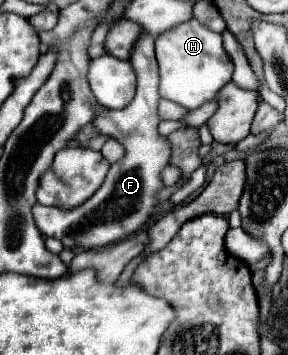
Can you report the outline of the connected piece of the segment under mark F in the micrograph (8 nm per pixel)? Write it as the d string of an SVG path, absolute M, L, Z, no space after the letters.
M142 31L138 41L134 43L130 53L130 63L138 79L136 95L132 103L128 103L120 111L106 109L94 121L94 125L98 127L98 133L116 137L124 145L126 149L124 159L110 167L102 187L76 209L64 211L58 207L44 207L40 203L34 205L32 213L38 229L46 237L60 239L66 249L72 249L76 245L84 249L112 245L136 233L148 221L152 209L158 205L158 201L154 199L154 193L162 187L160 171L168 165L170 149L168 149L168 141L156 129L160 121L156 113L158 99L160 99L158 97L158 65L154 59L154 37L148 31Z

